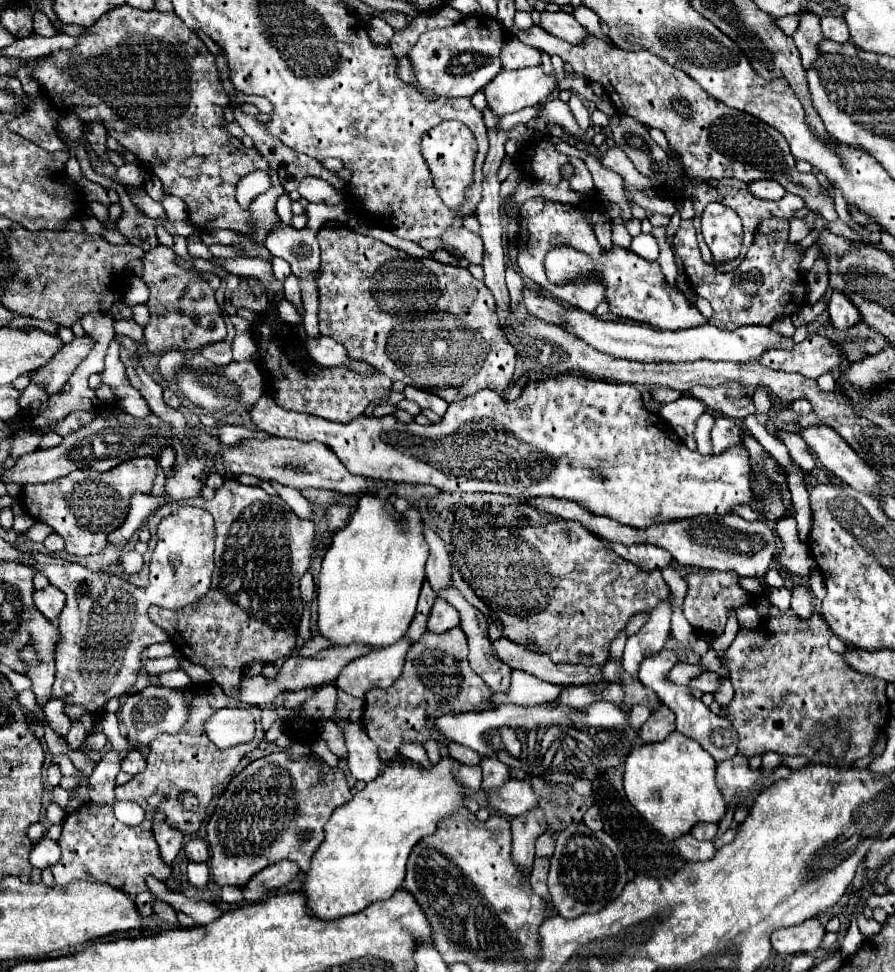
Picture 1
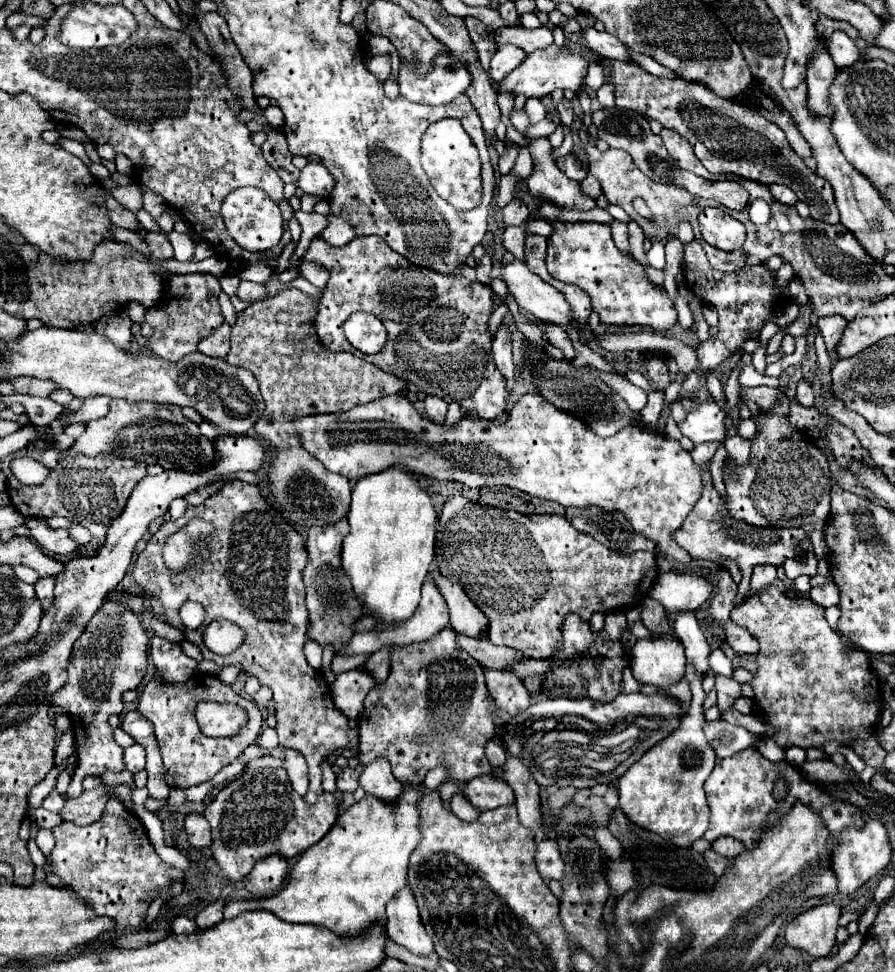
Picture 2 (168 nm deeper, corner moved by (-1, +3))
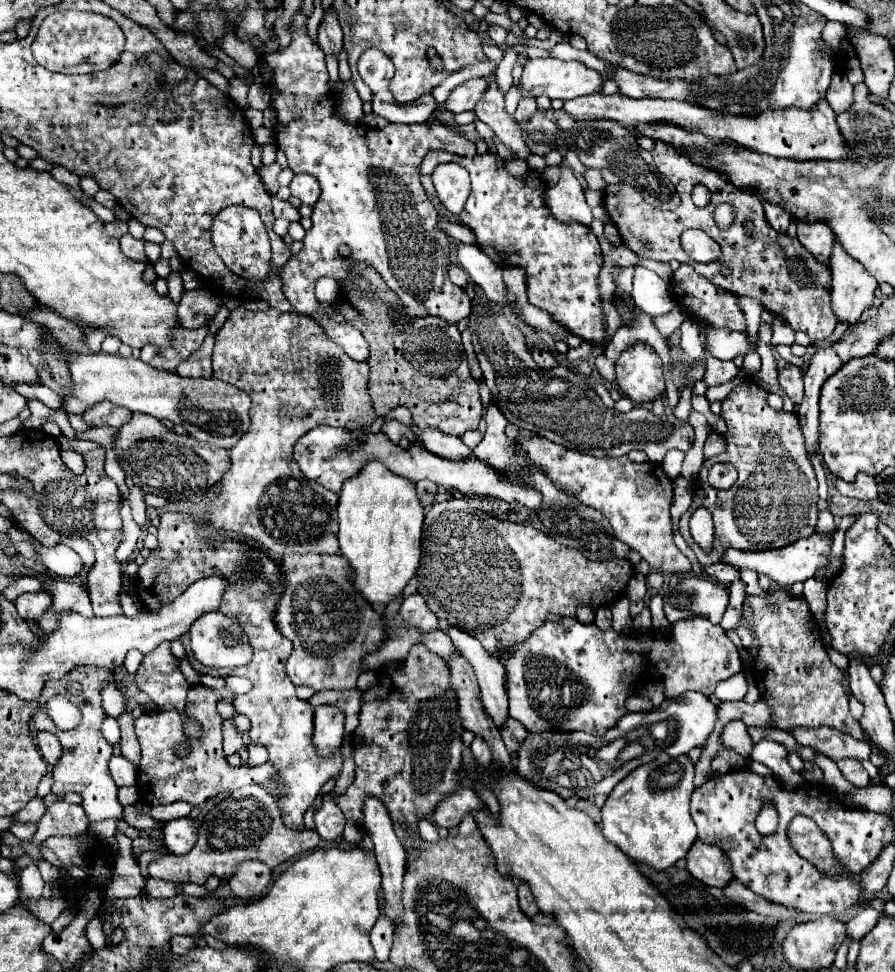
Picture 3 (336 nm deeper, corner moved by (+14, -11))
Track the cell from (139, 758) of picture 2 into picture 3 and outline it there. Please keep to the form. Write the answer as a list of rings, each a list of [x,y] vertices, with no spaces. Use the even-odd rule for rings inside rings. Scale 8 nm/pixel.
[[[112,756],[108,766],[110,766],[110,772],[112,772],[112,778],[114,778],[116,786],[134,786],[136,784],[138,770],[124,756]]]

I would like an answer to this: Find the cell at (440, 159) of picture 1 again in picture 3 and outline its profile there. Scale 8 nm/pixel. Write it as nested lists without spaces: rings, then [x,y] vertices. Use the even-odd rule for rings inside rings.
[[[434,150],[432,154],[428,154],[428,158],[422,162],[422,186],[428,194],[428,198],[432,200],[434,208],[438,210],[438,214],[446,216],[450,222],[458,222],[468,226],[474,236],[476,236],[476,244],[478,248],[500,268],[508,268],[508,266],[516,266],[522,268],[526,272],[526,284],[528,284],[528,302],[532,306],[538,306],[542,310],[546,310],[558,324],[562,324],[570,334],[576,334],[588,342],[602,342],[604,338],[604,320],[602,320],[602,304],[600,304],[600,296],[598,296],[598,274],[602,268],[602,252],[600,252],[600,244],[596,240],[596,236],[592,234],[592,230],[580,222],[558,222],[552,212],[548,210],[546,202],[544,202],[544,190],[548,188],[548,184],[544,184],[542,174],[540,172],[532,172],[532,174],[524,174],[524,176],[512,176],[510,172],[506,172],[504,168],[504,160],[500,160],[494,154],[476,154],[474,158],[460,158],[456,154],[448,154],[442,150]],[[440,162],[456,162],[464,168],[468,168],[470,178],[472,178],[472,194],[470,194],[470,202],[466,204],[466,208],[462,210],[460,216],[452,216],[448,218],[448,210],[444,210],[444,206],[440,206],[440,200],[436,198],[436,190],[430,182],[430,176],[434,172],[434,168]]]

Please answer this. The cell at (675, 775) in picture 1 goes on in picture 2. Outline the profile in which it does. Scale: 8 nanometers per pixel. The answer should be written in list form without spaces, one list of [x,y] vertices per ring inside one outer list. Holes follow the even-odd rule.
[[[687,662],[685,676],[693,692],[693,702],[687,714],[681,718],[679,728],[657,742],[655,748],[647,750],[619,778],[619,808],[629,816],[629,820],[683,848],[699,840],[709,828],[709,804],[703,784],[717,760],[701,730],[705,720],[703,700],[707,694],[701,686],[701,676],[691,662]],[[685,760],[689,760],[689,764],[685,764]]]

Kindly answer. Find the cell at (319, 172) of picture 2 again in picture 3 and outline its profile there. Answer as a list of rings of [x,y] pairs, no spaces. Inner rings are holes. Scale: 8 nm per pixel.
[[[296,174],[294,180],[290,182],[290,190],[292,190],[292,196],[300,198],[302,204],[308,204],[308,206],[314,206],[320,198],[320,184],[310,174]]]

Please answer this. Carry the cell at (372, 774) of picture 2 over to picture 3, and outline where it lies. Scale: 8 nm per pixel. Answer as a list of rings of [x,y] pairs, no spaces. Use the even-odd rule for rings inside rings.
[[[366,798],[364,804],[364,828],[370,834],[372,842],[374,842],[374,852],[376,852],[376,862],[380,866],[382,872],[382,888],[384,888],[384,912],[386,916],[390,916],[392,920],[398,918],[400,914],[400,894],[402,894],[402,878],[406,872],[406,852],[400,844],[400,840],[396,838],[392,820],[388,818],[388,812],[384,810],[382,802],[378,798]]]

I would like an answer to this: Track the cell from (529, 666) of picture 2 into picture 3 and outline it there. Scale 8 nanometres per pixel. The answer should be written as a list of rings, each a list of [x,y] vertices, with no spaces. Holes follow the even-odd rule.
[[[454,626],[448,628],[446,634],[452,638],[454,646],[472,664],[478,684],[480,684],[484,708],[490,714],[490,718],[494,720],[494,724],[498,726],[498,730],[502,730],[508,720],[508,696],[504,690],[504,666],[500,666],[500,662],[494,656],[490,656],[484,650],[484,646],[480,642],[476,642],[476,638],[472,638],[470,634],[464,634],[462,630],[454,630]]]

